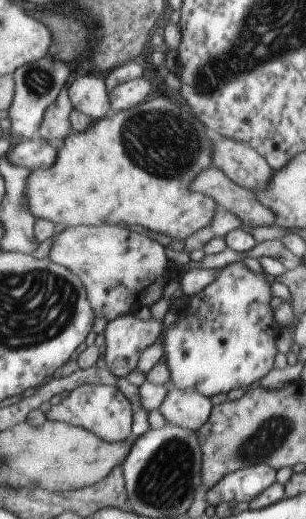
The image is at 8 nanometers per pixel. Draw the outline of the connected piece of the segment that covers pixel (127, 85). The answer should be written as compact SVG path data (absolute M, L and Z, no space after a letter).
M144 76L120 83L114 91L110 91L109 104L112 112L130 109L142 103L148 95L152 84Z

